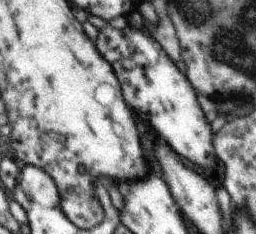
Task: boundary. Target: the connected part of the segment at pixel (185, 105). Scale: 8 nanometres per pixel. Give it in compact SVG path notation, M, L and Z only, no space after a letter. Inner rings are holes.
M108 23L104 29L101 29L100 36L96 40L96 46L100 46L100 54L104 54L104 58L108 58L108 62L112 62L116 74L120 74L120 82L124 82L124 98L128 98L128 106L132 106L144 122L148 122L160 136L164 136L168 140L168 145L184 160L192 160L198 166L216 166L214 162L217 158L215 146L215 133L212 132L210 122L206 120L206 114L202 112L198 94L194 90L194 86L190 84L190 80L186 78L186 74L170 60L170 56L166 54L164 48L160 46L158 40L155 40L150 34L141 33L132 27L122 30L114 28Z

